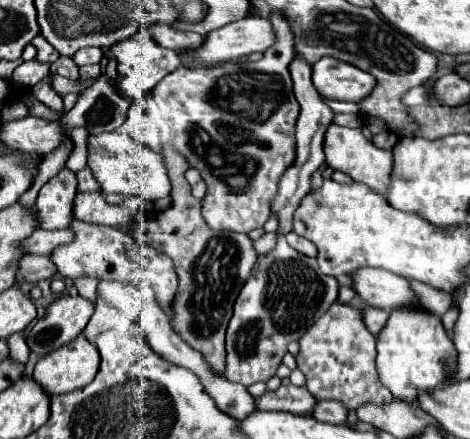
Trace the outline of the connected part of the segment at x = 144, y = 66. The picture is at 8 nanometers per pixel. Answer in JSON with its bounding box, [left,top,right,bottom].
[110,29,180,105]

